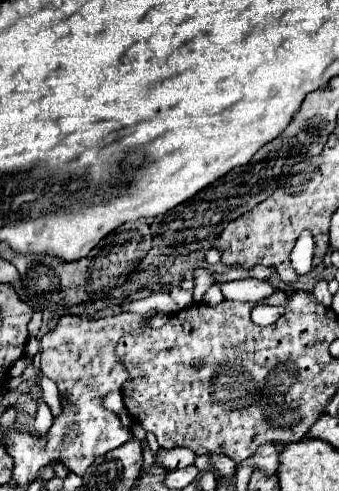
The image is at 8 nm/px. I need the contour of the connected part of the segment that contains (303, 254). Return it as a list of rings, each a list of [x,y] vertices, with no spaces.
[[[304,232],[290,254],[290,264],[294,266],[294,272],[298,276],[304,276],[312,270],[312,254],[314,254],[314,240],[310,238],[310,232]]]

